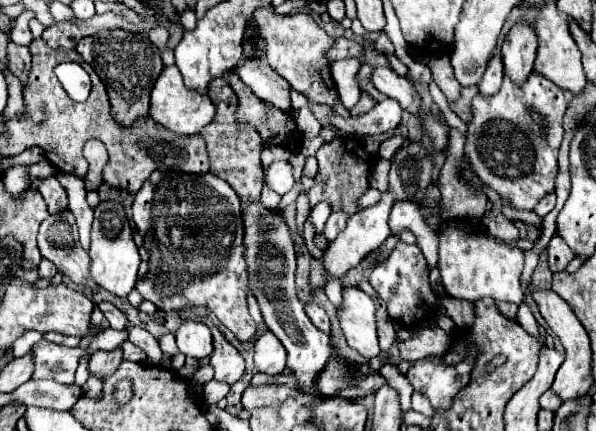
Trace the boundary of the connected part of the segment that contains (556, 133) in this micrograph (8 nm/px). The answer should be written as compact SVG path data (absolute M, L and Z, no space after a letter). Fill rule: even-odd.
M530 74L524 86L514 86L510 78L498 94L472 100L474 120L468 124L466 156L482 182L494 188L518 210L534 210L536 204L554 192L558 176L558 148L564 138L562 118L568 102L564 92L540 74ZM540 116L542 124L534 120Z

